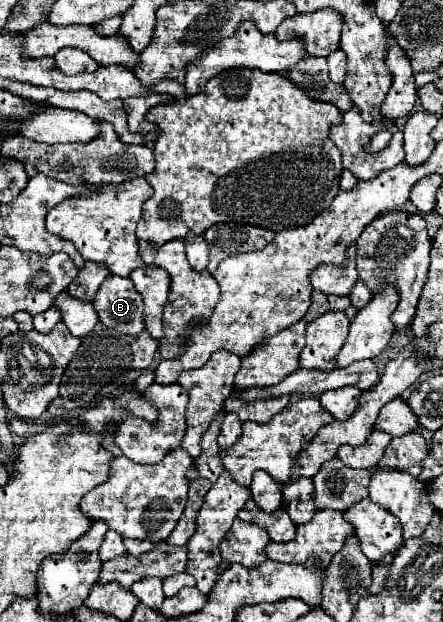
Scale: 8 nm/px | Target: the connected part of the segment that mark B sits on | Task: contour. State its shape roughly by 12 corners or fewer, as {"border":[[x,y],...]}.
{"border":[[109,274],[93,298],[99,320],[139,334],[143,298],[129,278]]}

